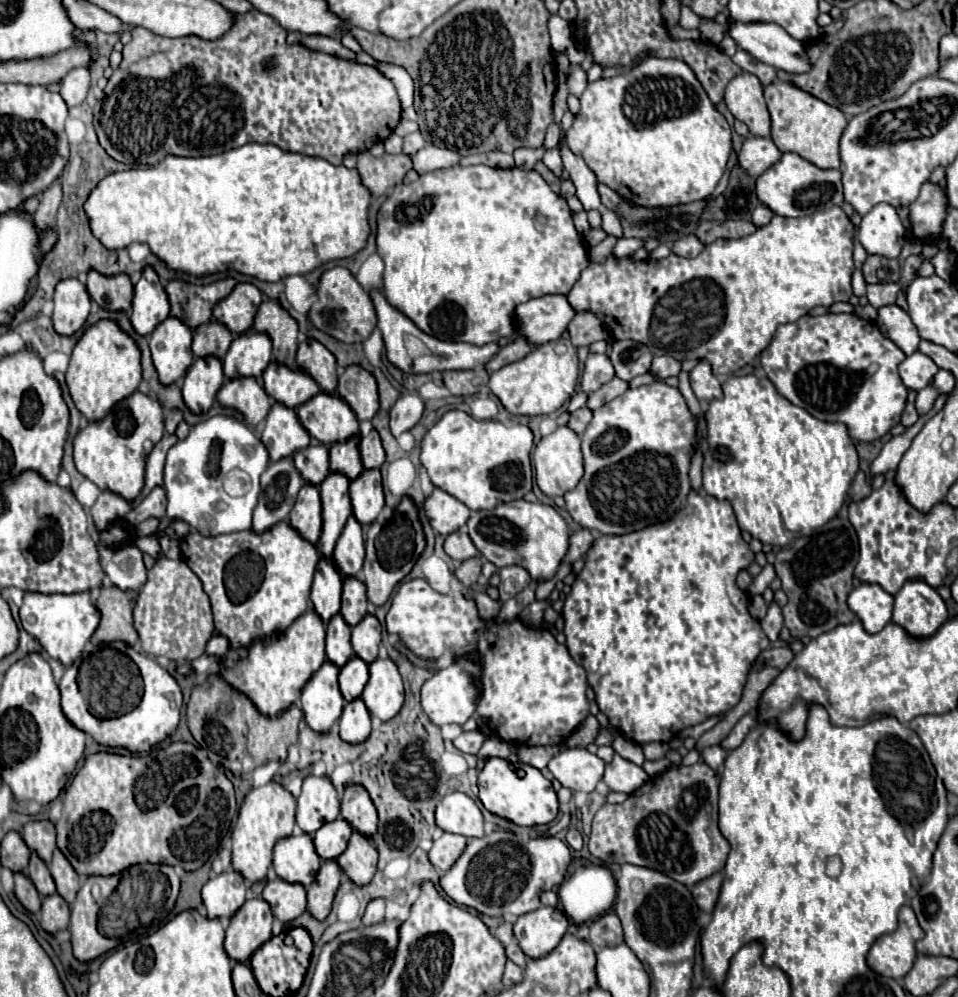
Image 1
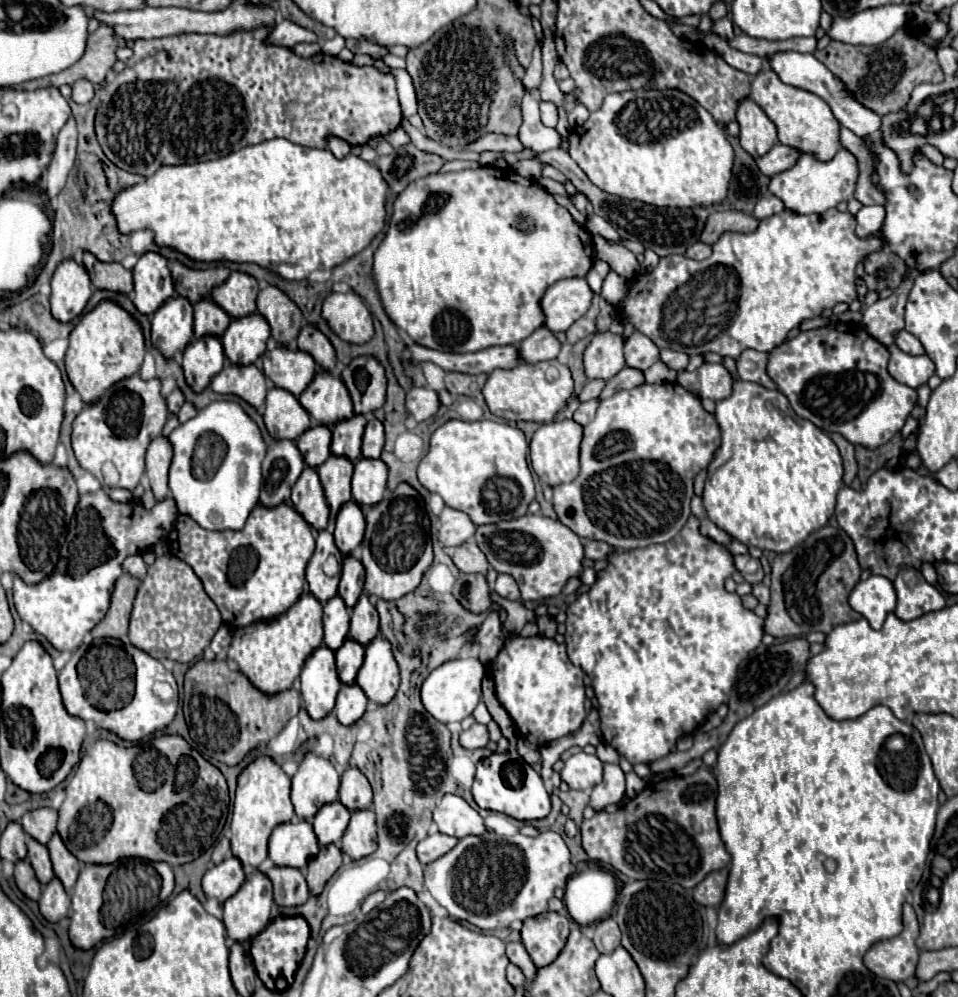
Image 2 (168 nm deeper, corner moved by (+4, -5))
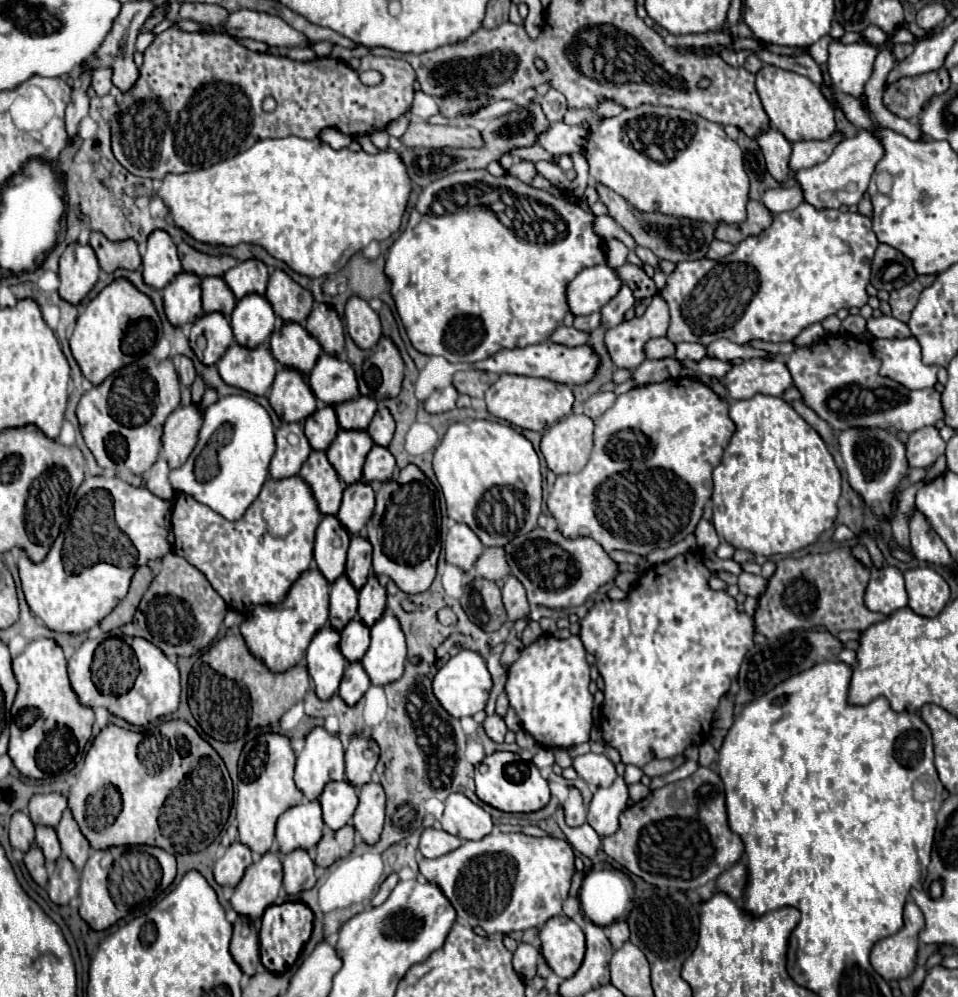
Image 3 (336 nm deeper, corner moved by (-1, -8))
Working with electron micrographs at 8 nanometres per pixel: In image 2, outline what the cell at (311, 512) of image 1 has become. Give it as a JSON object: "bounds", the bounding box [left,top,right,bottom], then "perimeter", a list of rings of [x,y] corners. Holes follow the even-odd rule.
{"bounds":[292,466,330,532],"perimeter":[[[306,466],[292,486],[292,504],[306,518],[306,522],[318,532],[324,530],[330,522],[330,506],[324,496],[318,472],[312,466]]]}

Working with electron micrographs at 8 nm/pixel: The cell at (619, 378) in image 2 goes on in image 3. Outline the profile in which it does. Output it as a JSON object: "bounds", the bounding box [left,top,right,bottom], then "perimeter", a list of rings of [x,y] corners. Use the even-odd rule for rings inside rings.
{"bounds":[631,359,681,385],"perimeter":[[[645,359],[633,373],[631,379],[635,385],[651,385],[681,375],[681,365],[677,359]]]}

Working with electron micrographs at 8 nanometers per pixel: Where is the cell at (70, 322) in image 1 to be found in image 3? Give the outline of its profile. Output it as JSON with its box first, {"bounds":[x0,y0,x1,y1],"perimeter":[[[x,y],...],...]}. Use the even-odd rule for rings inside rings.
{"bounds":[59,243,99,305],"perimeter":[[[73,243],[59,259],[59,295],[71,305],[79,305],[99,279],[99,263],[89,245]]]}

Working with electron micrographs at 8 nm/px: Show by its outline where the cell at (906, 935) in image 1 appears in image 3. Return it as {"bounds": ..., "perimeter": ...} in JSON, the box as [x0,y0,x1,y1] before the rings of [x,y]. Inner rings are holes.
{"bounds":[871,901,923,981],"perimeter":[[[909,901],[905,905],[905,927],[875,943],[871,951],[871,967],[887,981],[901,981],[917,967],[919,933],[923,931],[923,915],[919,907]]]}

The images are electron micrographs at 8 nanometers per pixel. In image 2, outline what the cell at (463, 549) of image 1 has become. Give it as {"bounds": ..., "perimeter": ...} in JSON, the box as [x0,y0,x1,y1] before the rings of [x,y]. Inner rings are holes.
{"bounds":[452,540,490,574],"perimeter":[[[470,540],[462,546],[458,546],[452,554],[454,564],[460,568],[460,572],[478,572],[478,574],[486,574],[490,564],[484,556],[484,552],[478,548],[476,540]]]}

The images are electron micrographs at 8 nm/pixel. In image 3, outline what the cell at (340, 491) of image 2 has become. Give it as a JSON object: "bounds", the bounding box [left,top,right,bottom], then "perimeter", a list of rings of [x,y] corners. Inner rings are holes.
{"bounds":[327,431,373,485],"perimeter":[[[339,431],[331,447],[327,449],[327,459],[337,471],[345,485],[353,485],[363,479],[363,463],[373,447],[373,439],[367,431]]]}

